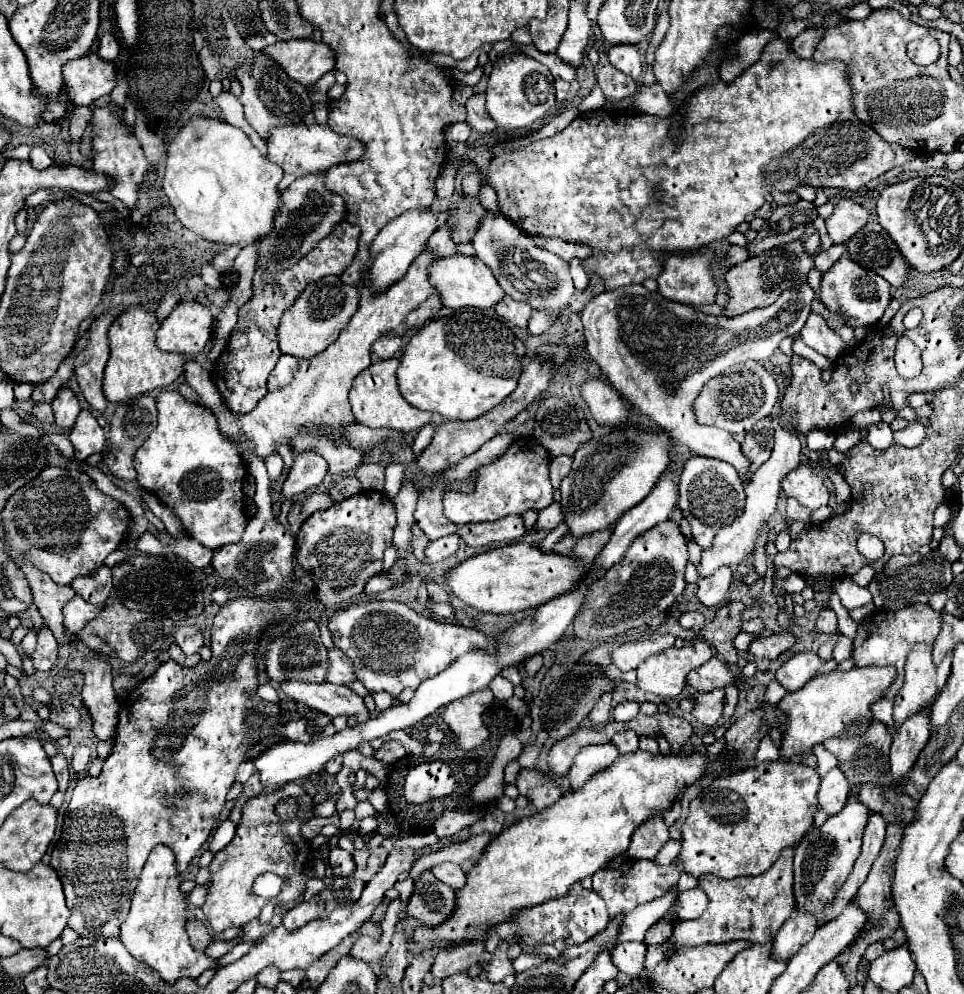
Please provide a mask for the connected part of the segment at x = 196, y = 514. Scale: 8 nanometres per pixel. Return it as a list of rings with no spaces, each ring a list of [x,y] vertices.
[[[162,390],[156,396],[156,408],[158,408],[158,426],[148,436],[148,440],[136,450],[134,456],[138,484],[144,490],[156,494],[166,506],[170,506],[176,512],[176,516],[182,520],[186,532],[206,548],[216,550],[224,544],[238,542],[242,538],[248,518],[244,514],[244,494],[242,494],[242,482],[246,470],[240,462],[240,454],[236,446],[220,434],[212,410],[188,402],[180,392]]]

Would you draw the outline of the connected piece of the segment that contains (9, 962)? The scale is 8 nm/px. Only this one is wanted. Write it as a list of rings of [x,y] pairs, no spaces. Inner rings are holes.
[[[22,948],[10,958],[2,958],[2,966],[10,976],[26,976],[30,970],[44,966],[48,960],[46,948]]]

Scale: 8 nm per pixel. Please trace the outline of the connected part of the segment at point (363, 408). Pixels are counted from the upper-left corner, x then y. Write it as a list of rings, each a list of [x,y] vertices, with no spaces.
[[[390,358],[388,362],[376,362],[376,364],[368,366],[364,372],[360,372],[356,376],[354,386],[350,390],[350,404],[352,404],[352,412],[356,416],[356,422],[370,426],[370,428],[394,428],[394,430],[410,434],[432,420],[430,412],[422,412],[422,410],[410,406],[402,398],[398,384],[396,384],[398,364],[400,364],[398,358]]]

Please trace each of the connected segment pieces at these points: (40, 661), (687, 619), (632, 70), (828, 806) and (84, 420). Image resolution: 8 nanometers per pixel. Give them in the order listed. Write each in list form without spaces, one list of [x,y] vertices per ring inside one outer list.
[[[43,626],[38,632],[38,644],[30,658],[36,670],[50,670],[58,660],[58,643],[48,627]]]
[[[682,612],[678,616],[678,622],[682,628],[700,628],[704,622],[704,616],[700,612]]]
[[[612,46],[610,52],[610,64],[624,72],[626,76],[638,80],[642,74],[642,58],[636,46]]]
[[[836,766],[822,778],[818,802],[826,810],[826,814],[836,814],[844,808],[846,800],[848,800],[848,780],[844,772],[840,772],[840,768]]]
[[[82,410],[78,414],[78,420],[72,426],[68,438],[70,438],[72,446],[74,446],[76,460],[80,460],[80,462],[84,462],[90,454],[104,452],[106,434],[104,434],[104,430],[98,426],[96,418],[88,410]]]

